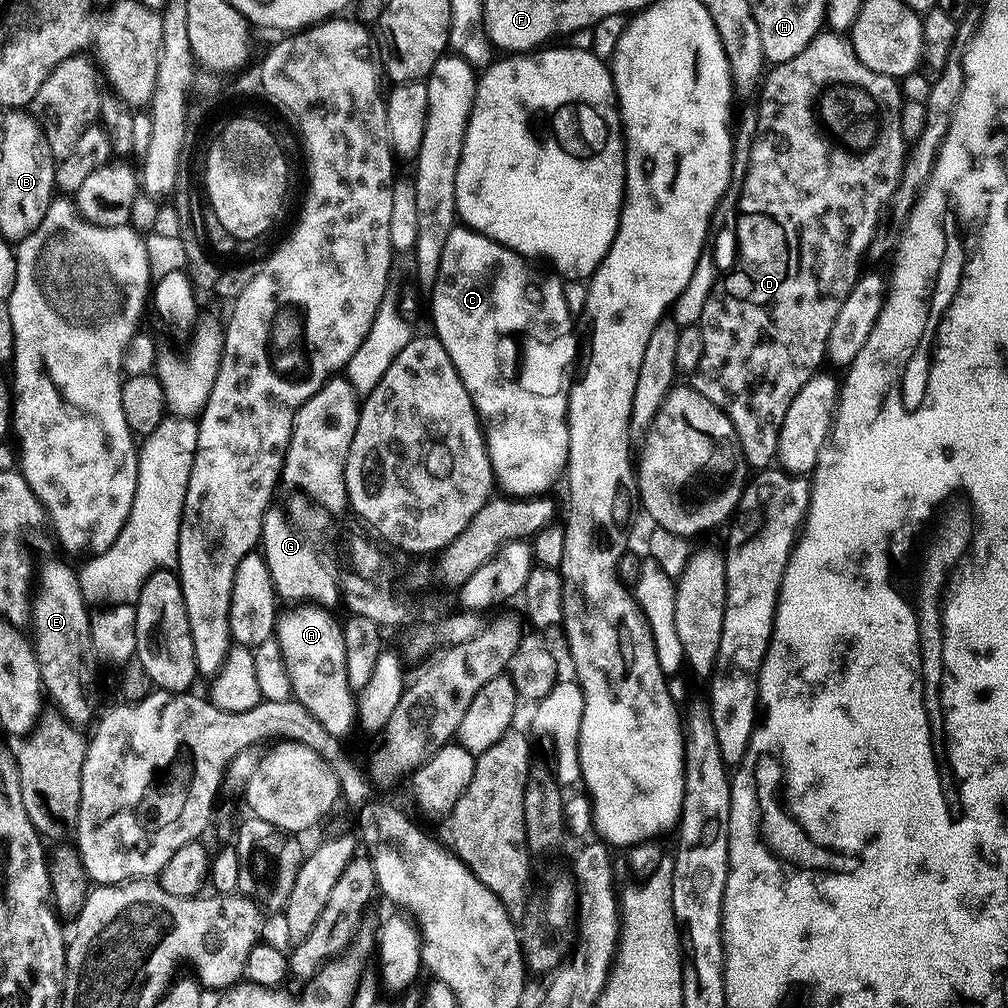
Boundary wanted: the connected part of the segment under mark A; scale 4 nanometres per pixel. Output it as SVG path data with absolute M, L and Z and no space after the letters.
M304 602L299 606L301 608L288 608L285 612L283 609L279 613L274 638L280 644L282 658L290 674L294 699L304 706L320 724L334 722L334 712L350 712L350 708L356 708L356 706L350 706L351 700L354 699L354 691L348 684L344 629L341 621L336 621L332 617L333 613L329 609L311 602Z

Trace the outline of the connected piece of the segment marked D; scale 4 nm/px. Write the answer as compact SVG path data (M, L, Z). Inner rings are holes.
M822 30L802 50L802 54L794 54L790 62L782 62L767 69L759 89L760 109L756 112L757 136L752 140L752 149L748 152L748 169L744 172L744 181L740 184L740 197L736 200L736 208L740 213L736 216L736 248L740 257L736 260L736 269L729 276L721 275L713 286L710 298L706 298L706 306L702 306L702 318L699 328L702 330L702 362L696 367L690 384L700 391L715 406L725 412L726 418L734 426L734 434L740 443L741 454L749 469L763 470L773 467L778 450L779 430L786 410L793 402L795 395L810 378L821 371L820 363L825 363L828 354L830 329L834 326L834 318L838 318L838 310L842 310L842 302L853 295L856 279L860 276L860 259L865 259L870 242L874 238L876 225L892 196L902 175L906 170L904 164L904 142L906 135L900 125L900 107L902 95L897 77L875 73L858 60L851 39L847 35L839 36L836 32ZM756 228L788 228L788 232L758 232Z

